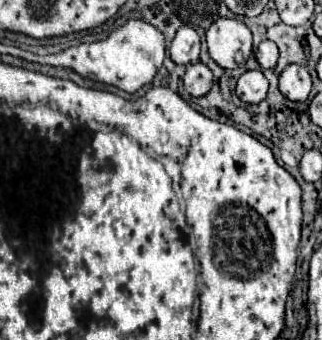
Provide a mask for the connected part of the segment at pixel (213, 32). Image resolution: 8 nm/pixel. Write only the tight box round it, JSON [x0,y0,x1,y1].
[206,19,252,69]

